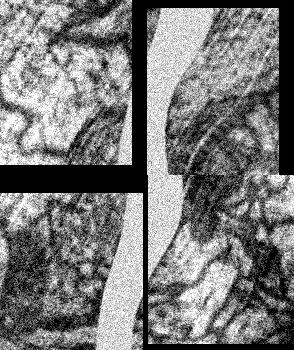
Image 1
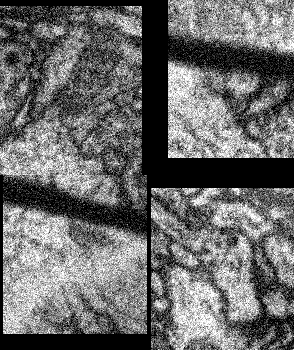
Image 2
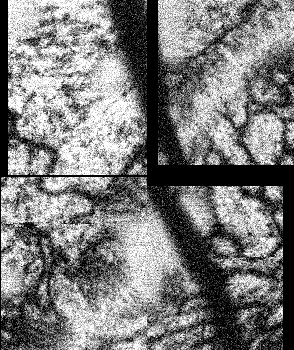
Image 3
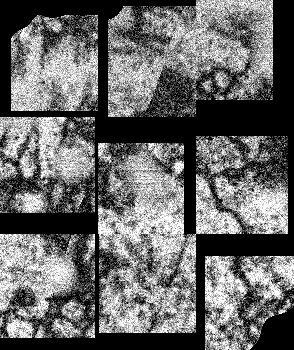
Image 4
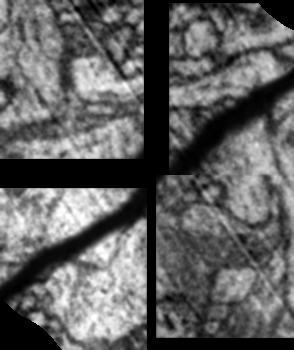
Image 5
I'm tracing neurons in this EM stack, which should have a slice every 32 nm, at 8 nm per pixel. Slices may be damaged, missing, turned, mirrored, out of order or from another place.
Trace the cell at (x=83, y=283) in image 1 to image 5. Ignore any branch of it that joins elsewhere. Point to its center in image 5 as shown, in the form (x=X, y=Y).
(x=210, y=194)

